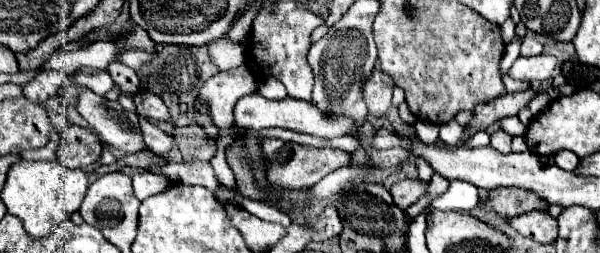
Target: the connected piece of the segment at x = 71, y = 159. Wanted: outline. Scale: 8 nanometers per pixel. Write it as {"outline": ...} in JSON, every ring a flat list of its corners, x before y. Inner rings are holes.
{"outline":[[70,124,58,146,58,160,66,168,86,168,100,158,102,142,88,128]]}

